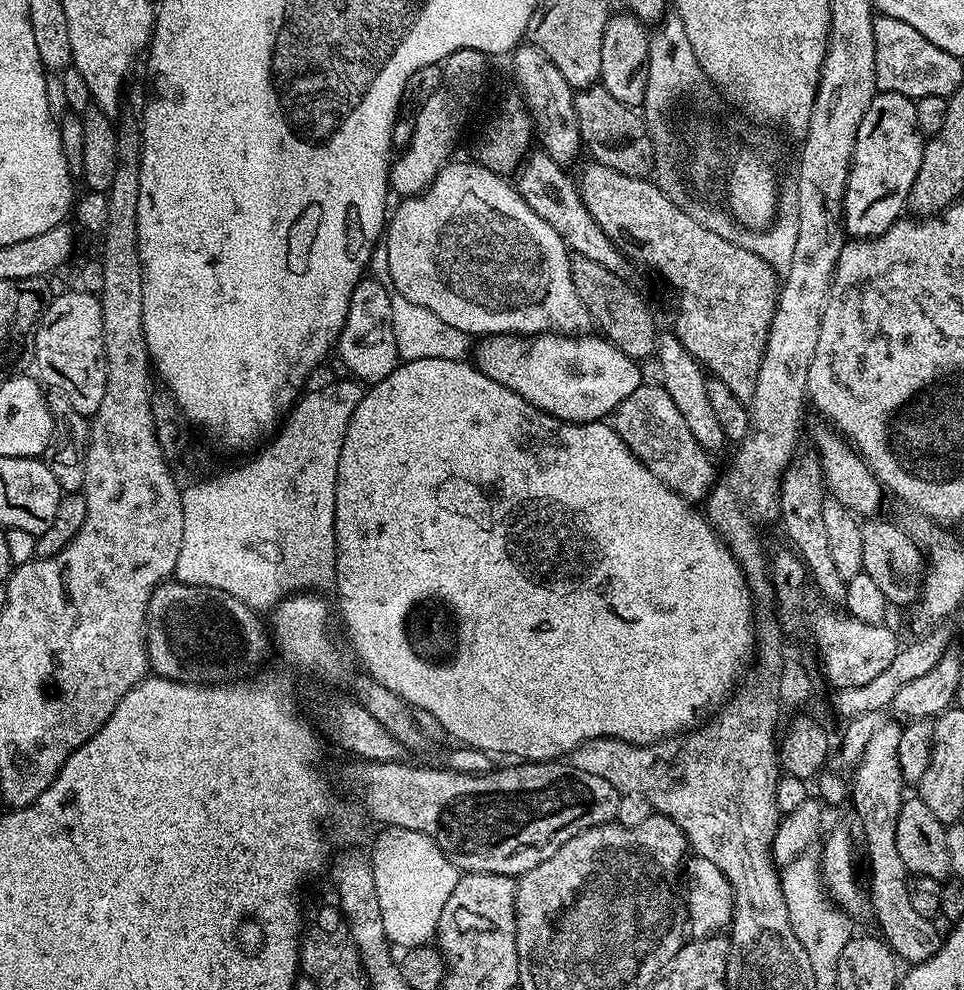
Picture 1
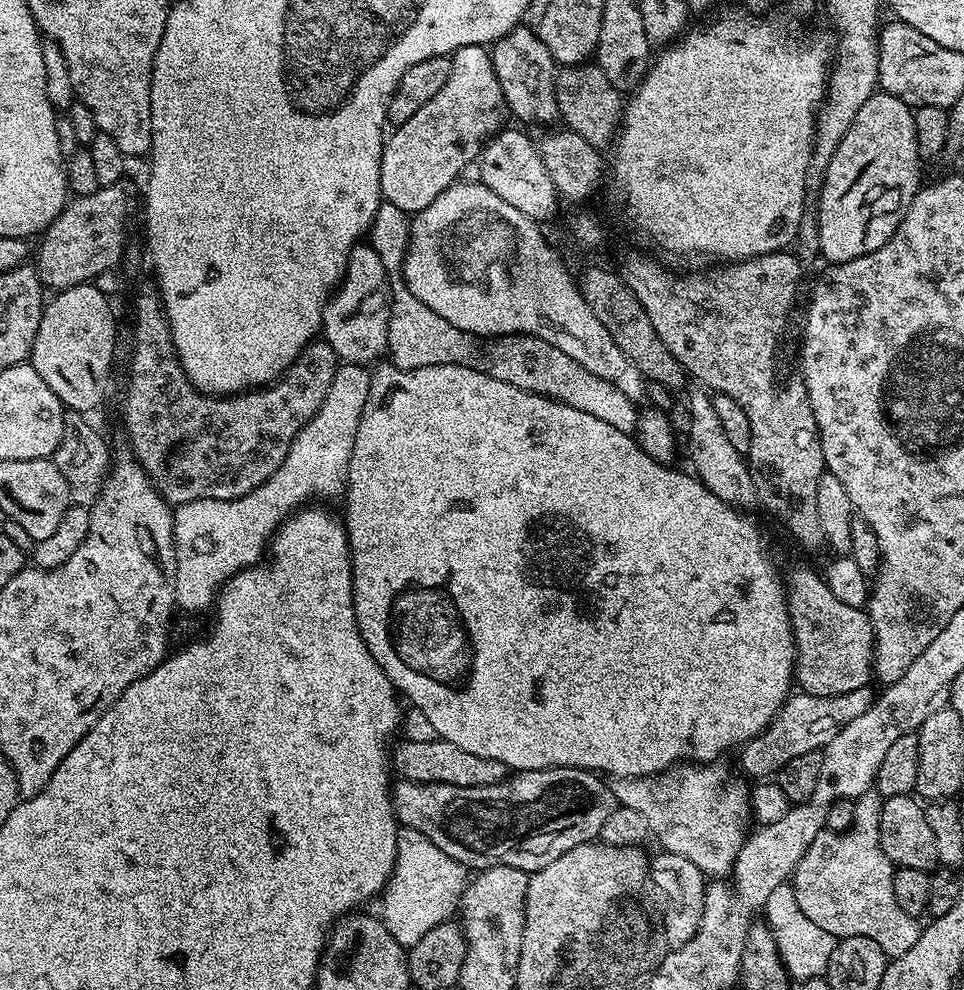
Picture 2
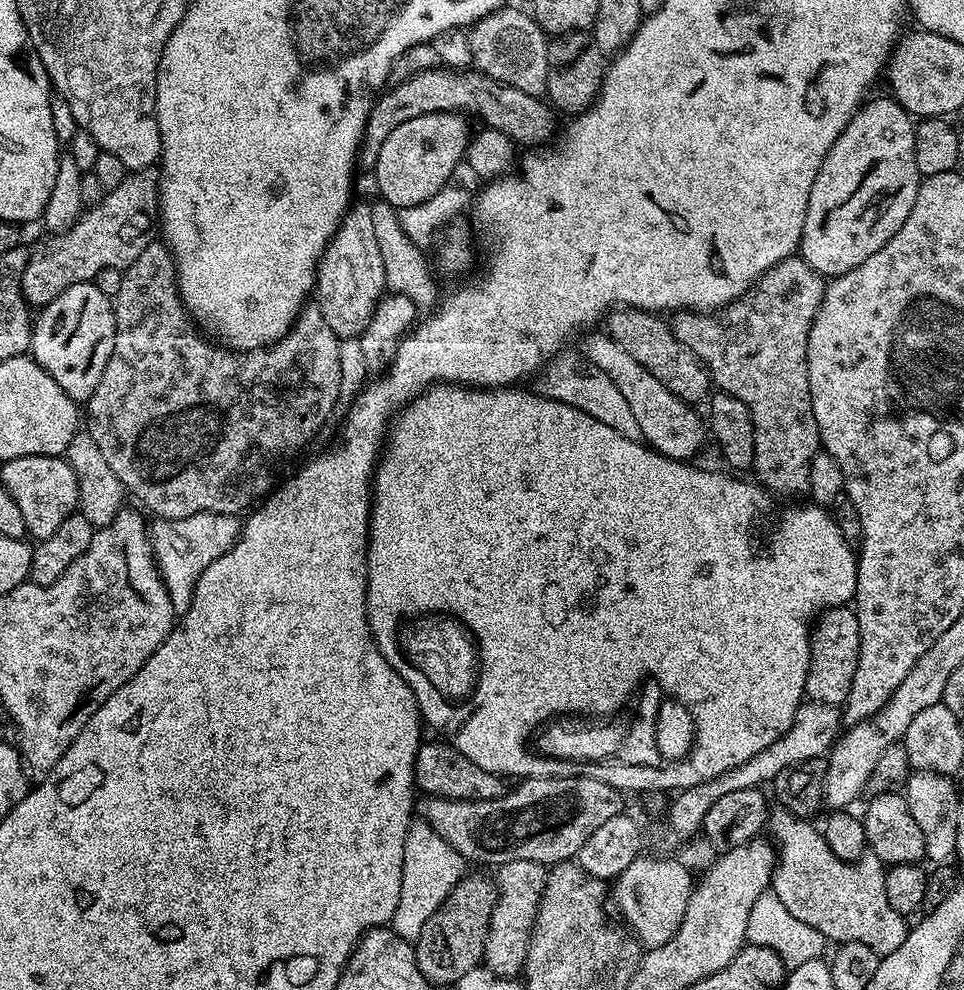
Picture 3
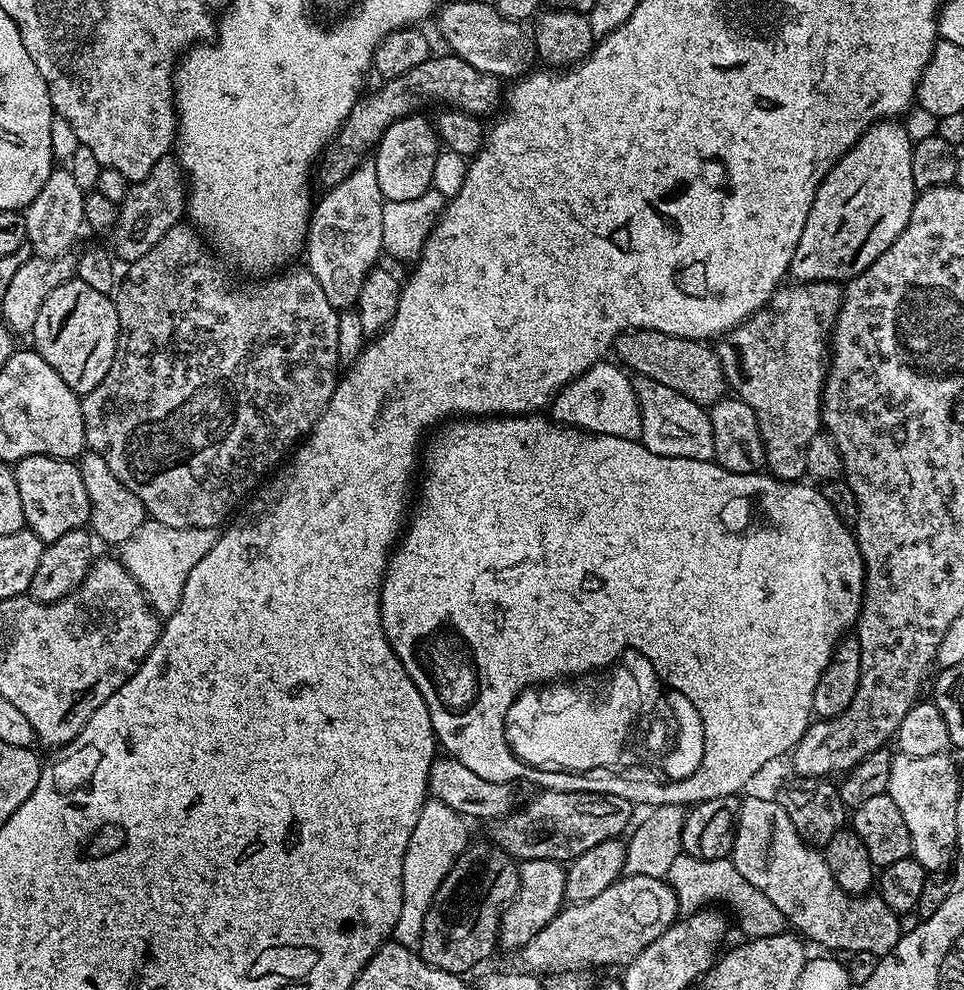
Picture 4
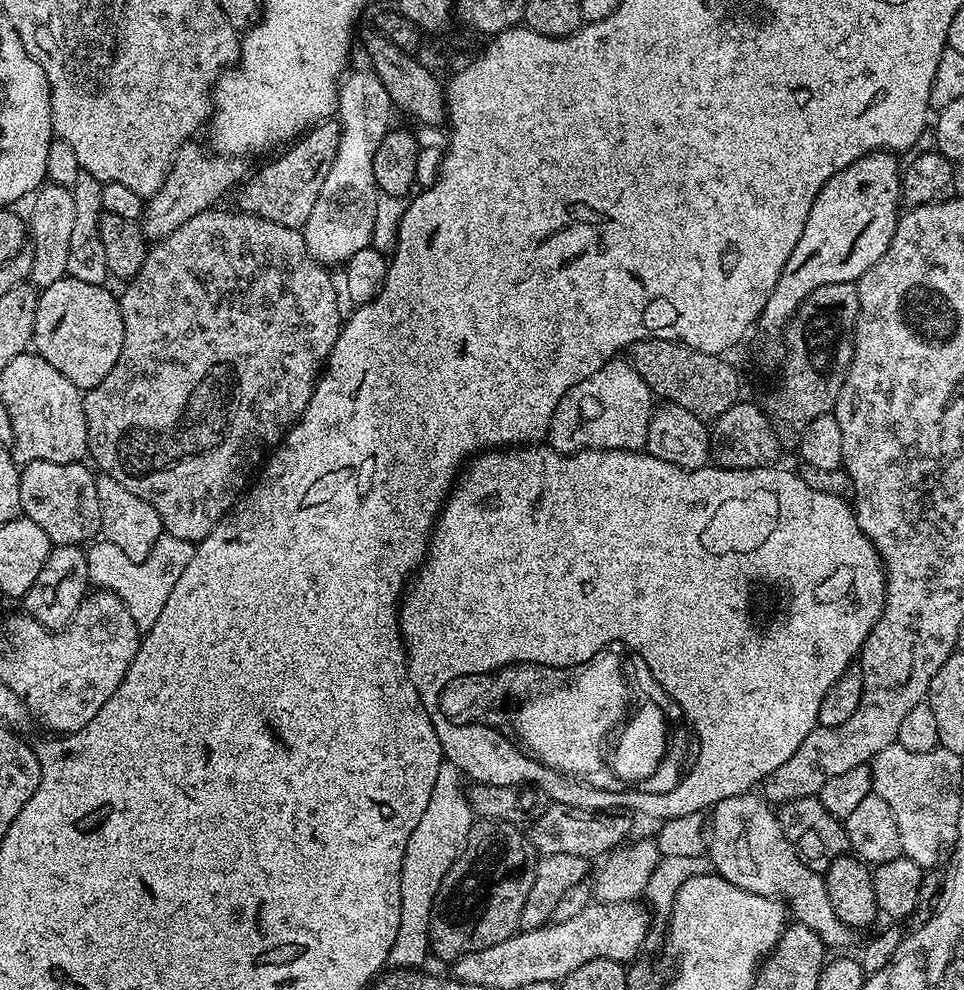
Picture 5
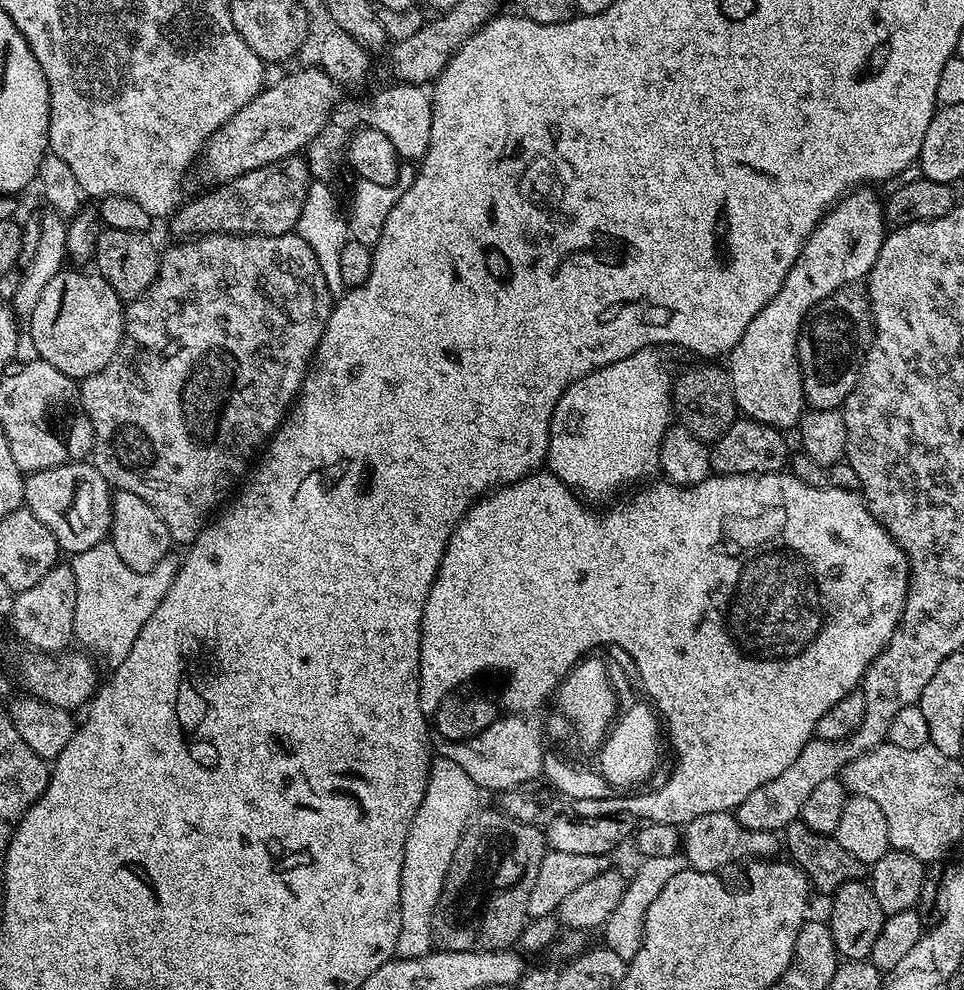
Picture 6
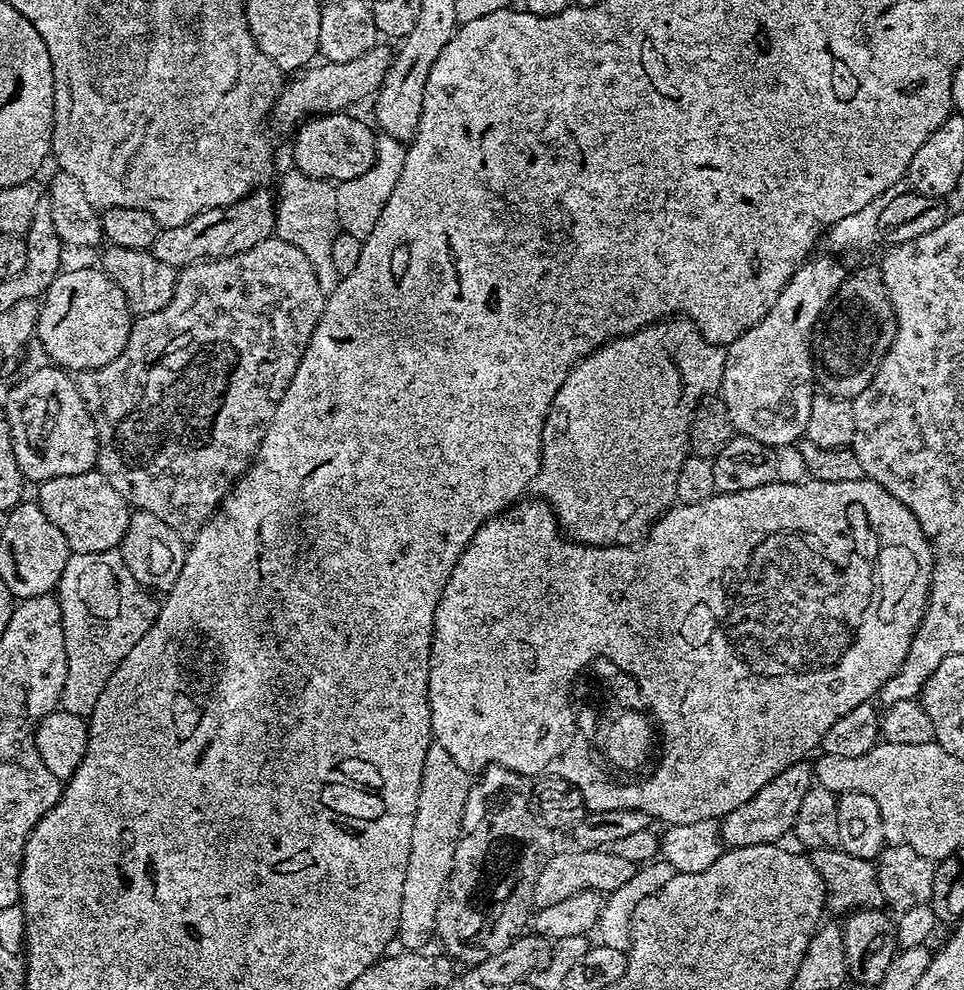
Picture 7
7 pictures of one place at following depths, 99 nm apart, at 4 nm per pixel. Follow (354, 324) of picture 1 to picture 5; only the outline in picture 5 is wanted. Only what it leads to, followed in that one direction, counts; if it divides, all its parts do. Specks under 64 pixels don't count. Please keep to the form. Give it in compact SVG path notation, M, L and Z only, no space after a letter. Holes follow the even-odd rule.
M349 71L341 79L338 93L338 123L340 125L340 142L334 166L322 182L322 191L310 218L303 226L304 241L310 254L318 263L325 266L343 265L358 250L369 247L374 234L376 201L378 189L374 178L374 157L382 138L393 127L392 112L394 105L386 86L378 82L376 73Z

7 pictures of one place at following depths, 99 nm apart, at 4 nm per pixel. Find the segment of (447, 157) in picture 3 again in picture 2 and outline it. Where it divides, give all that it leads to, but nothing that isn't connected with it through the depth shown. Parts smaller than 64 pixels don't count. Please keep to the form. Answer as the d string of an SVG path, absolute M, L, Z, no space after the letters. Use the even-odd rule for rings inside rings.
M483 44L462 46L450 56L450 78L446 78L442 90L402 125L384 142L384 153L380 156L380 194L387 203L398 206L398 210L415 214L426 210L442 190L457 183L468 167L477 163L485 144L505 127L509 119L508 103L504 101L502 86L498 82L498 74L494 70L492 53Z

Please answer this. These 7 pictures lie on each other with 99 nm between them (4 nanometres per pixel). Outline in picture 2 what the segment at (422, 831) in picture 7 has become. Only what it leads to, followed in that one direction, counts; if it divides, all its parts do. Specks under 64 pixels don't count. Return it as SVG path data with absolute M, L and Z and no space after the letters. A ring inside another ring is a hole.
M401 827L398 831L398 850L394 858L394 870L382 893L384 905L378 909L386 930L404 949L409 949L434 926L451 921L457 915L460 899L470 879L469 869L459 864L450 854L442 854L426 834Z

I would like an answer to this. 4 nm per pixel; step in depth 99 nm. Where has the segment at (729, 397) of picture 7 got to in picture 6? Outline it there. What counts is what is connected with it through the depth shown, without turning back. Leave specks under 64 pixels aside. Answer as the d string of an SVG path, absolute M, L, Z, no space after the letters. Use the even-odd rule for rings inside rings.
M861 186L825 214L810 234L806 246L802 246L794 266L790 266L778 294L758 310L754 322L746 326L746 334L742 334L740 341L732 347L726 371L741 417L781 430L795 429L799 425L806 411L798 358L800 327L804 325L808 311L822 302L822 298L847 284L863 281L874 266L878 250L882 250L886 221L881 197L872 192L875 191L871 187Z

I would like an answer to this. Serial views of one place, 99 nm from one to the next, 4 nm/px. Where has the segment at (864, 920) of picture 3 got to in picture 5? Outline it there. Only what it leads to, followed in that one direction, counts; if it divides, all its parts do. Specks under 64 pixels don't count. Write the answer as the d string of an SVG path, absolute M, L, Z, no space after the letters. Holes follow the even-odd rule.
M743 792L734 798L722 798L722 802L711 809L707 855L715 875L747 892L784 901L799 923L810 926L810 930L822 938L825 949L848 950L851 946L854 929L846 926L834 912L834 906L830 906L823 875L803 860L786 834L782 834L780 817L763 795Z

